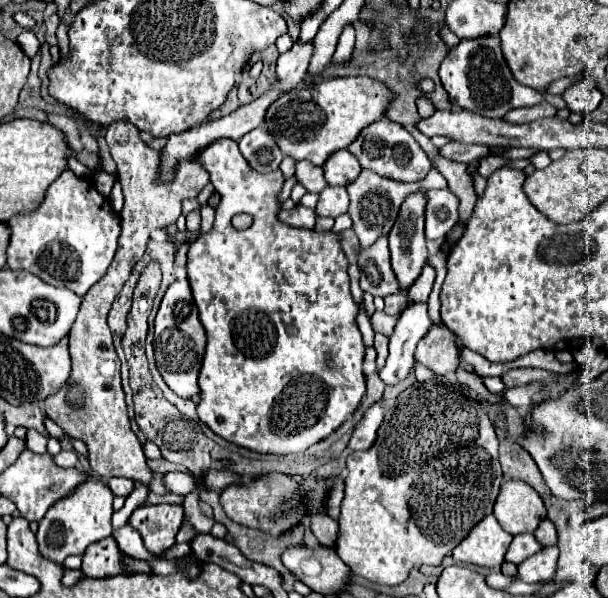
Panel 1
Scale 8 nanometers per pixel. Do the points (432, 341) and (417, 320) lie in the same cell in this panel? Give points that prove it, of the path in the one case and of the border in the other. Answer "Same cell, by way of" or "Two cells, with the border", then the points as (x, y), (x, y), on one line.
Two cells, with the border (416, 362), (415, 352), (417, 349), (417, 345), (421, 338), (423, 338), (423, 336), (427, 334), (428, 329), (432, 327), (432, 324)

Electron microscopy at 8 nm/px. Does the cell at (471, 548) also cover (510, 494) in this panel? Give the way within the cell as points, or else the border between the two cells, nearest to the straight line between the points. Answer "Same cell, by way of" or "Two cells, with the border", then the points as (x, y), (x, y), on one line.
Two cells, with the border (493, 513), (501, 528), (513, 536)

